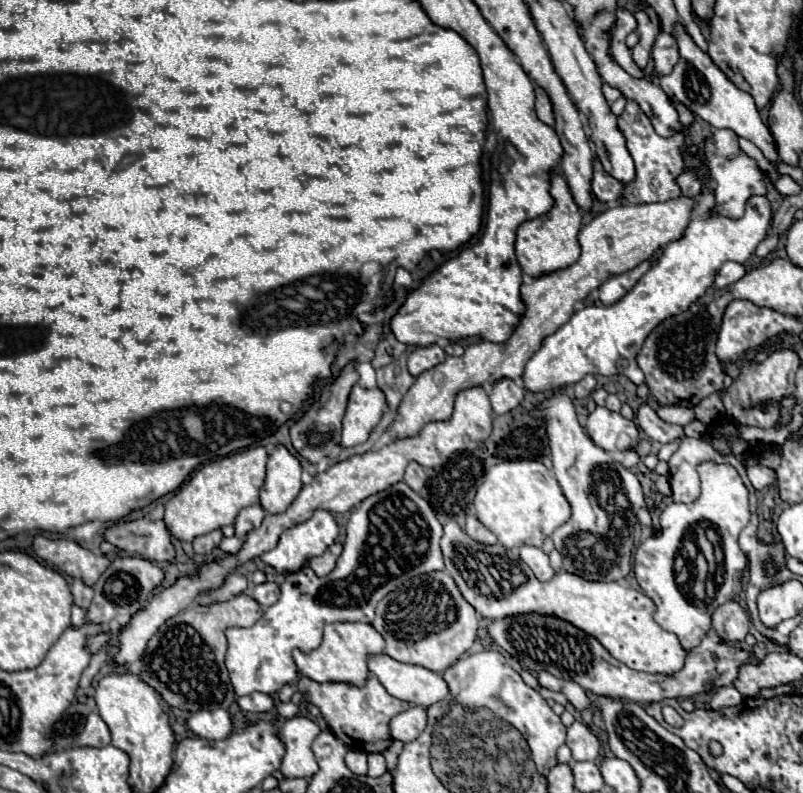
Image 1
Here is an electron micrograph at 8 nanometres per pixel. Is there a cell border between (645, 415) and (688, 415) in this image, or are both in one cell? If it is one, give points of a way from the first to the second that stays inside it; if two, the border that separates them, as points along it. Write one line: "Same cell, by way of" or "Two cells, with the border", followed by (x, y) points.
Two cells, with the border (654, 406), (655, 411), (659, 413), (659, 417), (661, 417), (661, 419), (667, 421), (667, 423), (672, 423), (683, 427)

